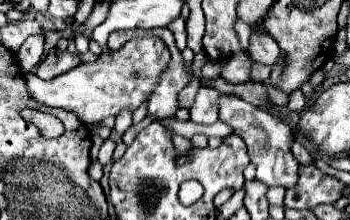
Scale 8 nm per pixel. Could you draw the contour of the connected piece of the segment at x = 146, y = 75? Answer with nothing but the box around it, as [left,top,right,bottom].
[26,37,168,125]

